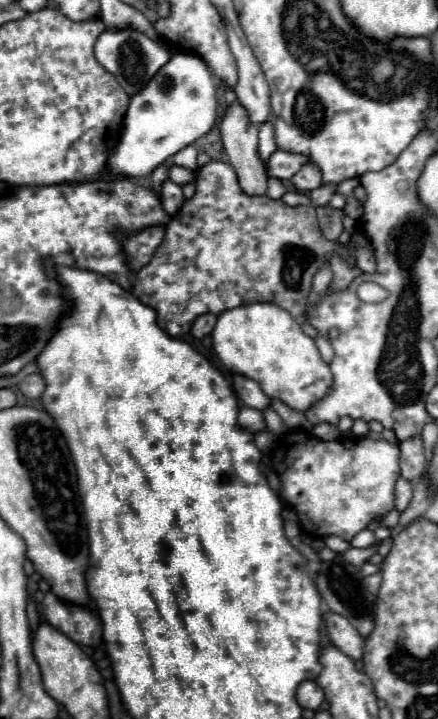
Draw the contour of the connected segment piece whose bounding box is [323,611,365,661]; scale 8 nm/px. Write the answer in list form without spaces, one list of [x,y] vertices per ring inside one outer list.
[[[325,611],[323,613],[325,619],[325,627],[327,627],[327,635],[331,639],[331,643],[343,651],[347,657],[351,659],[361,659],[363,649],[365,649],[365,639],[357,633],[357,629],[341,615],[333,613],[333,611]]]

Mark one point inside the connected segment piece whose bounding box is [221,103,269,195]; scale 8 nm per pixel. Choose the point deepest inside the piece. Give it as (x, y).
(240, 139)

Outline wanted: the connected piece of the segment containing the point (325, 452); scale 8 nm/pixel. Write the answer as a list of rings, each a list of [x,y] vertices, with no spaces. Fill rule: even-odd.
[[[309,437],[291,457],[285,457],[277,465],[277,473],[281,479],[281,497],[295,503],[297,517],[307,533],[319,537],[339,535],[349,541],[367,529],[377,515],[387,515],[393,509],[399,447],[389,445],[385,439],[373,441],[369,437],[341,437],[337,441]]]

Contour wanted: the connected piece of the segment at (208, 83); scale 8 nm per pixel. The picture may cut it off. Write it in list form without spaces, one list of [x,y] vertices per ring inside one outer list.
[[[177,53],[149,81],[149,85],[131,97],[121,141],[107,159],[109,177],[145,177],[183,147],[205,135],[217,117],[217,89],[209,67],[197,55]]]

